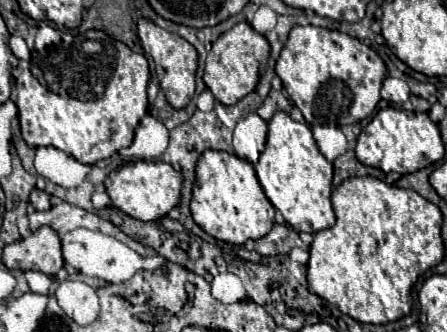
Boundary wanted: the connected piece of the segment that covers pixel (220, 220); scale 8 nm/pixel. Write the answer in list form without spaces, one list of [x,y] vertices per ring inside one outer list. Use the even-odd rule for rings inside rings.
[[[206,150],[196,164],[196,184],[190,202],[194,222],[214,236],[230,244],[244,244],[246,240],[258,240],[274,224],[276,208],[260,190],[260,182],[250,162],[218,150]]]

